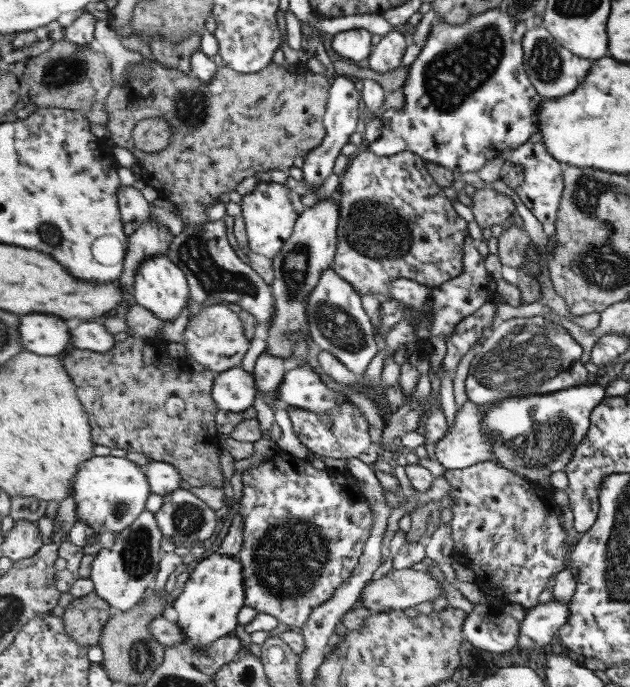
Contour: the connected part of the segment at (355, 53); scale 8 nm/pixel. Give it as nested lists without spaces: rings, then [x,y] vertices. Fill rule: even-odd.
[[[353,29],[339,32],[333,37],[333,50],[354,62],[369,58],[372,53],[371,34],[365,29]]]

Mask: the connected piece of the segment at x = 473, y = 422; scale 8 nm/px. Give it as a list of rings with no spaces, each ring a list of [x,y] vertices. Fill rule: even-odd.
[[[471,400],[460,408],[455,417],[454,427],[435,444],[436,460],[445,469],[465,469],[481,462],[494,460],[492,446],[496,438],[500,437],[500,432],[490,432],[490,434],[482,432],[482,418],[485,417],[486,410],[486,406],[475,404]]]

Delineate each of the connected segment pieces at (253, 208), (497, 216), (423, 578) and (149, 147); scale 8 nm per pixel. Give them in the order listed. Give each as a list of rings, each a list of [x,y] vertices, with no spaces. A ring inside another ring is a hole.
[[[261,181],[255,190],[242,198],[239,205],[244,217],[248,247],[252,252],[262,254],[272,261],[278,256],[285,242],[292,237],[298,216],[307,210],[301,197],[285,183]]]
[[[489,186],[477,189],[472,196],[472,202],[474,220],[481,230],[496,224],[505,225],[505,220],[511,218],[517,210],[511,196],[501,194]]]
[[[411,568],[395,569],[394,571],[389,570],[380,579],[369,581],[362,590],[362,602],[364,607],[373,612],[389,613],[397,610],[405,611],[411,607],[415,608],[425,601],[433,602],[439,594],[444,596],[443,586],[427,571],[417,571]]]
[[[163,117],[140,120],[133,130],[138,147],[144,152],[161,152],[171,144],[173,127]]]

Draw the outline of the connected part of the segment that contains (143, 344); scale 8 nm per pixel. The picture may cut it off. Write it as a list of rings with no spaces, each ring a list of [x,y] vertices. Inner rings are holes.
[[[131,335],[124,341],[117,341],[114,349],[107,352],[81,350],[74,346],[65,350],[62,357],[65,368],[77,385],[77,394],[80,395],[85,412],[92,422],[92,438],[96,444],[110,449],[123,448],[128,452],[139,452],[152,461],[172,464],[179,469],[192,488],[223,488],[223,468],[219,460],[223,446],[219,442],[221,432],[216,423],[220,409],[212,395],[218,373],[210,369],[193,372],[182,362],[169,356],[167,344],[167,341],[157,336],[143,339]],[[173,396],[181,398],[185,408],[180,414],[169,416],[165,406]]]

